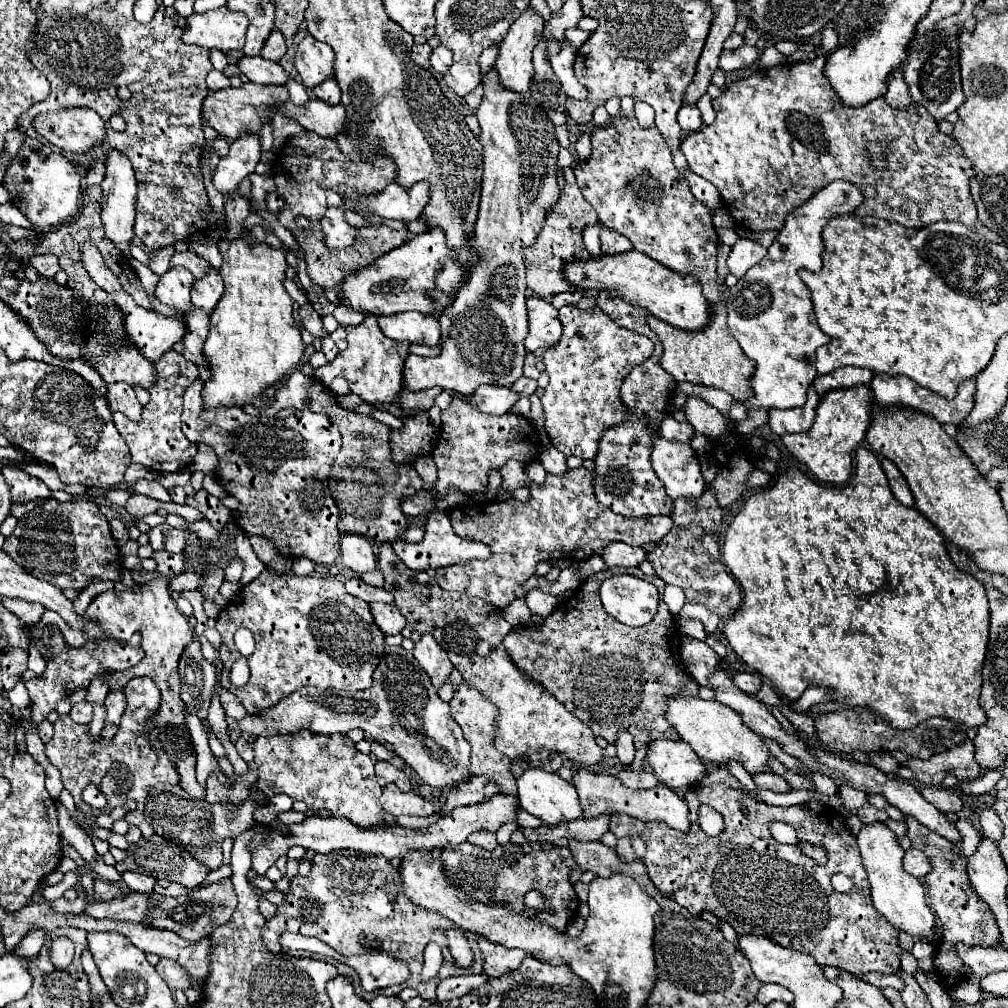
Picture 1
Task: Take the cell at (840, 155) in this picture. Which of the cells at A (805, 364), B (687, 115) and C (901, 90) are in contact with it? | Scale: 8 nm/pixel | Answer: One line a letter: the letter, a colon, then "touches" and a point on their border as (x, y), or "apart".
A: touches (821, 189)
B: touches (694, 131)
C: touches (895, 107)

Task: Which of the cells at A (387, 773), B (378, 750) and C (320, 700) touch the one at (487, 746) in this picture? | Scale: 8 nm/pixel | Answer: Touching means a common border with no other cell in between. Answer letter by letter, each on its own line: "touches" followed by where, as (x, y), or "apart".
A: apart
B: apart
C: touches (463, 737)

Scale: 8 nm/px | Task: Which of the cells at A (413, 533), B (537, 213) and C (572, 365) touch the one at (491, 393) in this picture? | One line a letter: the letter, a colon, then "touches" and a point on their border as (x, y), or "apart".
A: apart
B: touches (489, 384)
C: apart

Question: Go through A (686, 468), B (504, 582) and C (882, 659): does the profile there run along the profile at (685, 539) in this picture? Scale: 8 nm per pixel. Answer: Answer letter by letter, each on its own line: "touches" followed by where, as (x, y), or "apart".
A: touches (691, 498)
B: touches (669, 530)
C: touches (736, 582)

